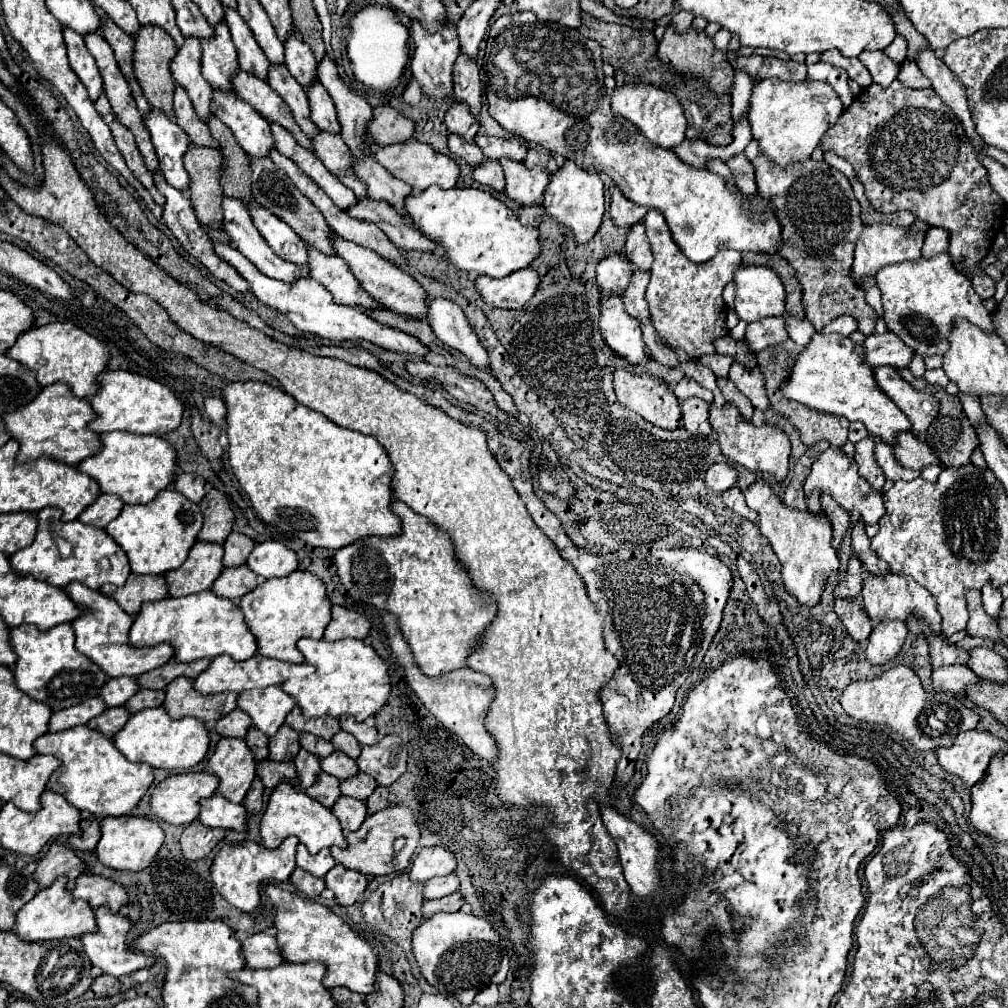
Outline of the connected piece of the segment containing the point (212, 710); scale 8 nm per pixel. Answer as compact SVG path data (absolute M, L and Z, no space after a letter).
M177 677L165 689L165 709L173 719L195 717L201 721L217 721L233 709L237 709L239 693L217 693L201 695L193 689L193 681L187 677Z

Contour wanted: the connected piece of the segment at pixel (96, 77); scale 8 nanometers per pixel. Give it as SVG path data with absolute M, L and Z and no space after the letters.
M65 27L63 37L65 37L65 43L67 43L69 63L71 63L73 71L77 73L81 83L87 87L91 101L97 101L99 93L103 93L103 79L101 79L101 73L99 73L99 67L97 67L93 55L85 47L83 37L79 33L75 33L73 29Z

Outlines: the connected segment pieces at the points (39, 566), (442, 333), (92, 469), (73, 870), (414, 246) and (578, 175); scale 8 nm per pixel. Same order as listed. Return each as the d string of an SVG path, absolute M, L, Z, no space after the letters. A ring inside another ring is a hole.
M45 507L37 513L39 519L39 527L37 527L37 537L35 541L17 551L15 555L11 555L11 565L17 573L21 575L33 575L39 581L47 581L49 585L55 587L63 587L69 585L73 581L79 581L83 585L87 585L89 589L99 589L105 583L123 587L131 569L129 569L129 561L127 555L123 553L123 549L107 535L105 529L93 527L93 525L85 525L81 521L69 521L63 523L61 521L61 509L57 507ZM55 537L63 537L73 545L73 551L69 557L61 557Z
M433 299L427 321L445 345L463 353L475 367L481 367L487 373L491 371L487 349L481 345L477 333L457 303L447 299Z
M111 431L111 433L103 433L101 441L103 441L103 449L97 455L81 461L77 469L93 477L101 485L103 493L118 495L126 504L147 504L157 497L159 491L167 489L173 483L175 467L177 467L177 451L163 437L135 435L129 431Z
M53 843L49 847L49 851L45 853L45 857L39 861L39 867L35 871L35 879L39 881L41 887L51 885L51 881L55 881L59 875L67 875L69 877L69 889L75 887L77 877L85 871L85 863L67 847Z
M359 199L357 205L353 205L347 211L355 219L363 219L367 223L375 223L391 241L395 247L405 251L423 251L433 253L435 243L427 241L423 233L417 229L411 229L403 217L385 201L373 201L373 199Z
M567 161L563 167L559 167L553 175L551 181L543 193L543 205L547 213L573 229L573 235L579 243L587 243L599 229L605 203L603 203L603 181L599 179L597 173L589 173L585 169L579 169L573 161Z

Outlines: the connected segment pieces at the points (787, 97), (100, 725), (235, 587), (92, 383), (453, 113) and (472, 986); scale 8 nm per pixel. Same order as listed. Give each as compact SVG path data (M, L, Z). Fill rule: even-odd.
M779 77L763 79L753 87L749 121L753 137L759 139L759 149L777 165L791 165L811 157L823 133L843 113L843 103L825 81L781 81Z
M111 707L103 715L89 721L87 727L95 729L95 731L101 731L107 737L113 737L117 733L117 729L121 729L127 723L129 717L131 717L131 713L127 713L125 707Z
M247 565L241 567L229 567L223 569L223 573L219 575L219 579L213 585L213 593L219 597L227 597L231 601L241 601L241 597L249 591L253 591L259 583L259 577L247 569Z
M55 322L41 327L33 327L23 333L17 343L5 353L7 357L15 357L21 365L29 367L37 373L37 381L41 385L51 383L67 383L77 397L93 397L99 389L97 377L107 369L109 349L103 341L89 335L87 331L75 327L71 322Z
M453 101L445 113L445 123L451 133L459 133L465 141L471 141L479 131L479 121L471 117L471 111L461 101Z
M463 911L437 913L425 919L413 933L413 953L421 975L439 993L451 995L461 1005L473 1003L473 997L491 983L503 983L509 971L509 955L501 947L501 937L489 921Z

